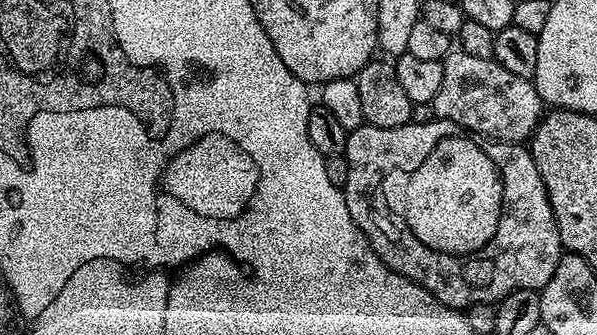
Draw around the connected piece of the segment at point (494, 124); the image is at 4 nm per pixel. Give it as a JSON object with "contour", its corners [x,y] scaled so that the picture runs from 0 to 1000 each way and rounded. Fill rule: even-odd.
{"contour":[[[769,146],[752,152],[740,185],[740,266],[734,266],[722,301],[732,358],[839,427],[876,430],[889,418],[908,352],[908,299],[891,236],[876,236],[854,218],[854,206],[841,206],[829,176],[787,170],[787,158]]]}

